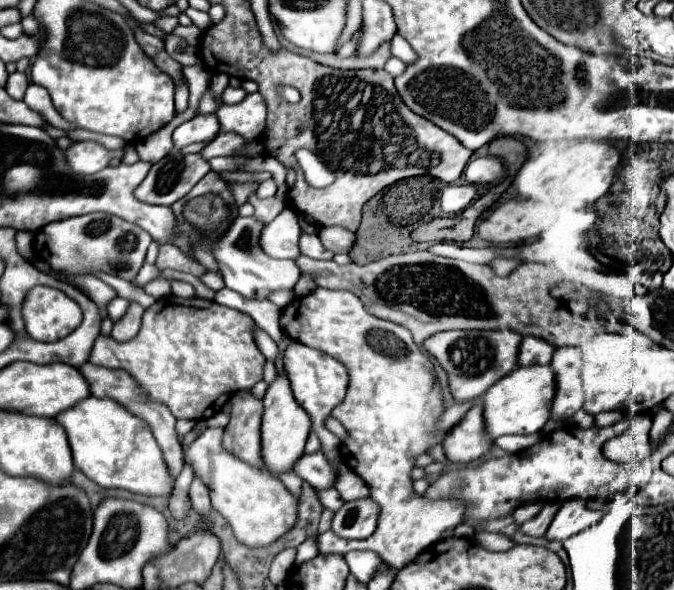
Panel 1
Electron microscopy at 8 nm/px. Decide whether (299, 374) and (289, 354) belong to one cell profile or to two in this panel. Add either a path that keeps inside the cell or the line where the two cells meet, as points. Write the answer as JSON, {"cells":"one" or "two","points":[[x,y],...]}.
{"cells":"one","points":[[299,363]]}

